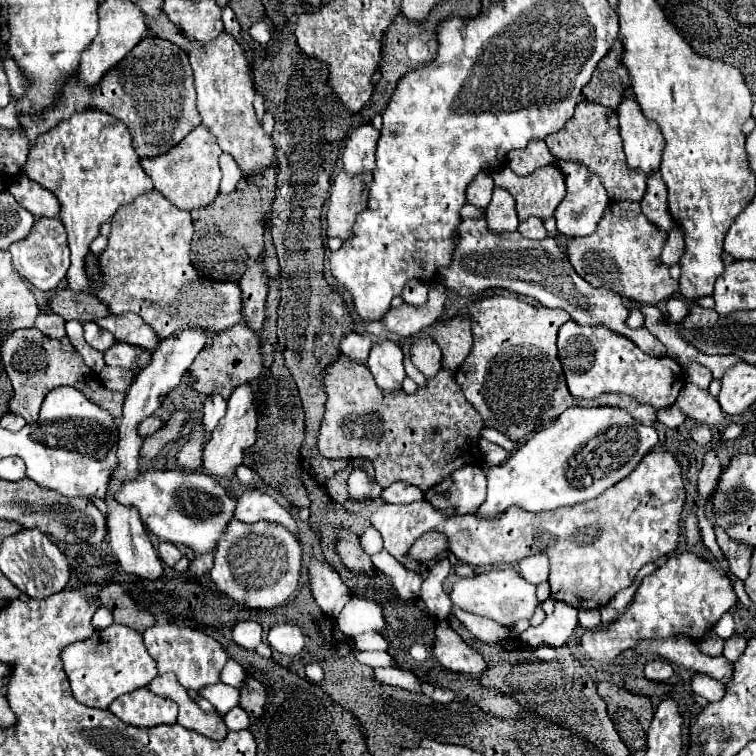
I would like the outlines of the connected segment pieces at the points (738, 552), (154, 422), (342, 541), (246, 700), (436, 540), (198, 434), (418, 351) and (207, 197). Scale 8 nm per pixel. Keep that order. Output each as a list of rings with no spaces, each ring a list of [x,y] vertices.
[[[715,529],[715,535],[717,535],[717,543],[719,543],[725,559],[729,561],[731,573],[737,579],[745,581],[747,579],[747,573],[749,573],[749,563],[751,563],[753,549],[747,547],[747,545],[735,545],[721,529]]]
[[[147,417],[145,421],[141,421],[139,425],[139,433],[143,433],[143,437],[153,435],[155,431],[159,431],[163,427],[163,421],[159,417]]]
[[[339,529],[337,531],[337,543],[335,543],[335,551],[341,557],[341,561],[345,563],[345,567],[353,573],[363,573],[367,577],[375,577],[375,569],[371,563],[371,557],[367,553],[363,553],[363,549],[359,547],[359,537],[351,531]]]
[[[247,677],[243,681],[243,685],[239,687],[239,705],[247,711],[249,717],[259,717],[259,713],[263,713],[263,705],[267,701],[267,693],[263,689],[263,683],[255,681],[253,677]]]
[[[429,531],[423,537],[419,537],[415,541],[415,545],[411,547],[411,557],[415,557],[421,563],[433,561],[441,555],[445,555],[449,551],[449,539],[445,533],[437,533],[437,531]]]
[[[197,423],[191,431],[191,439],[183,445],[183,449],[177,455],[179,467],[187,471],[199,471],[201,467],[201,443],[203,443],[203,425]]]
[[[423,337],[411,347],[411,361],[413,365],[429,379],[441,369],[441,349],[435,339]]]
[[[199,125],[179,145],[155,157],[139,157],[139,163],[145,169],[145,173],[153,179],[153,187],[161,191],[165,199],[169,199],[179,209],[191,211],[207,207],[217,197],[221,181],[221,169],[217,159],[221,153],[223,151],[217,139],[211,135],[211,131],[205,125]]]

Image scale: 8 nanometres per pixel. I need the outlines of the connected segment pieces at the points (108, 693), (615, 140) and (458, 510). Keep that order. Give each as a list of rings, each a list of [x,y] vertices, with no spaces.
[[[111,625],[111,629],[95,631],[91,639],[63,649],[61,659],[75,699],[87,707],[107,709],[117,697],[149,685],[157,675],[155,661],[143,645],[143,635],[125,625]]]
[[[579,101],[573,119],[553,135],[545,137],[545,143],[549,151],[565,161],[577,161],[587,165],[595,175],[599,175],[607,195],[613,201],[641,201],[645,191],[645,175],[639,171],[633,171],[627,165],[621,137],[619,137],[619,125],[613,109],[607,109],[603,105],[595,105],[589,101]]]
[[[465,465],[425,493],[425,499],[441,515],[469,515],[485,501],[487,477],[481,467]]]

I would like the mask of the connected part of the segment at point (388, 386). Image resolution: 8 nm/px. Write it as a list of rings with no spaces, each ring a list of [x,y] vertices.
[[[381,341],[371,347],[367,367],[383,391],[397,391],[405,379],[403,351],[393,341]]]

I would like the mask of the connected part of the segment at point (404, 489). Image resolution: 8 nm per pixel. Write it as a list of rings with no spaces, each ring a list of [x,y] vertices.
[[[393,483],[383,489],[381,499],[385,503],[413,503],[413,501],[423,499],[423,491],[415,489],[413,485],[407,485],[407,483]]]

